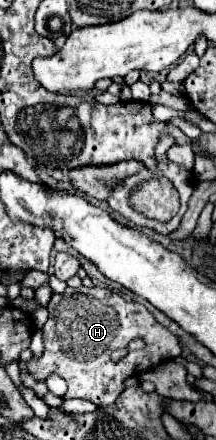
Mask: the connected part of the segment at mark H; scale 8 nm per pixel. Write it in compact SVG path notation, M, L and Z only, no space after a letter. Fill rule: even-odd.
M67 288L63 294L53 294L49 304L49 320L43 326L45 350L41 360L19 362L19 368L29 372L35 370L35 380L47 380L47 376L61 376L69 390L65 398L91 400L99 408L115 404L117 396L125 390L123 380L149 372L153 366L181 356L179 338L163 328L155 316L139 302L127 302L119 294L107 288ZM141 338L145 348L125 356L125 360L113 364L111 352L125 348L131 340Z

